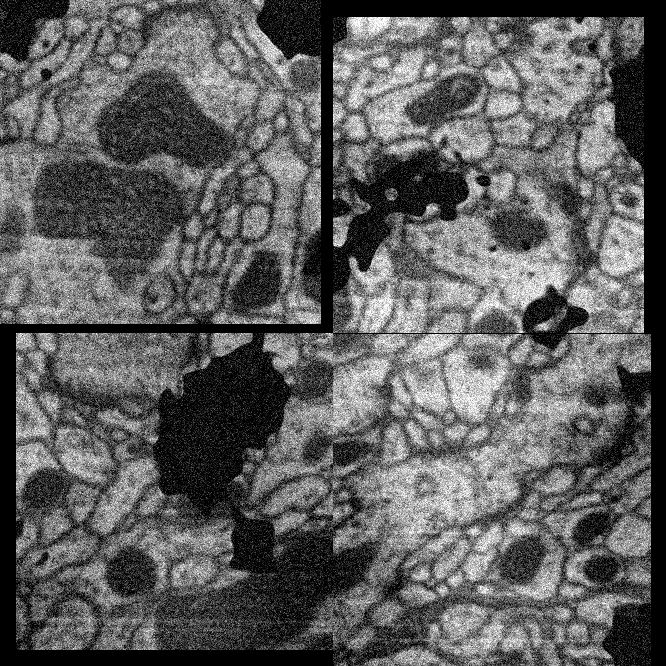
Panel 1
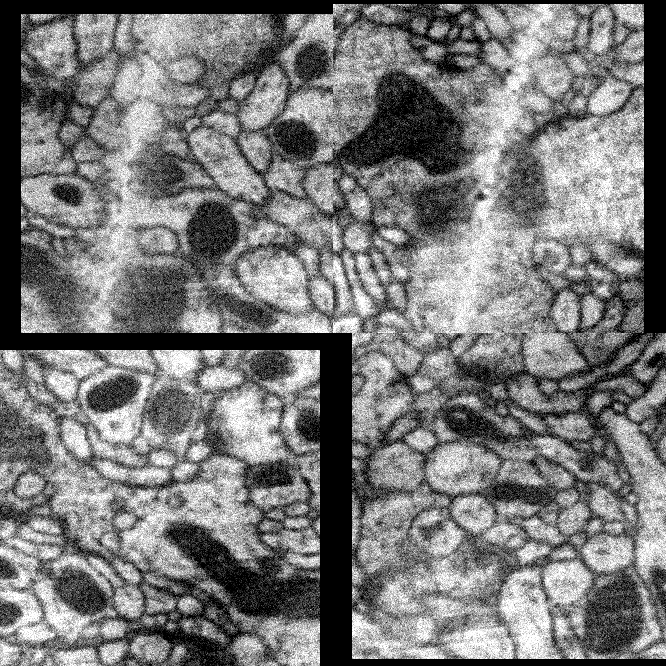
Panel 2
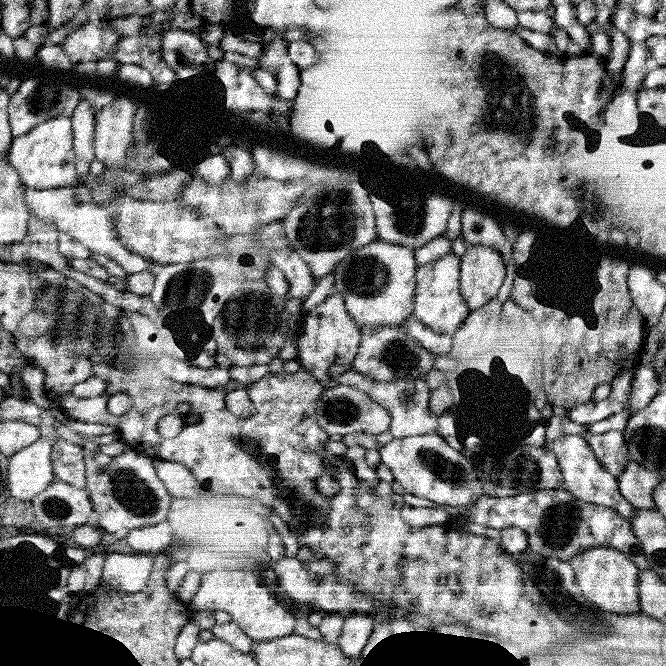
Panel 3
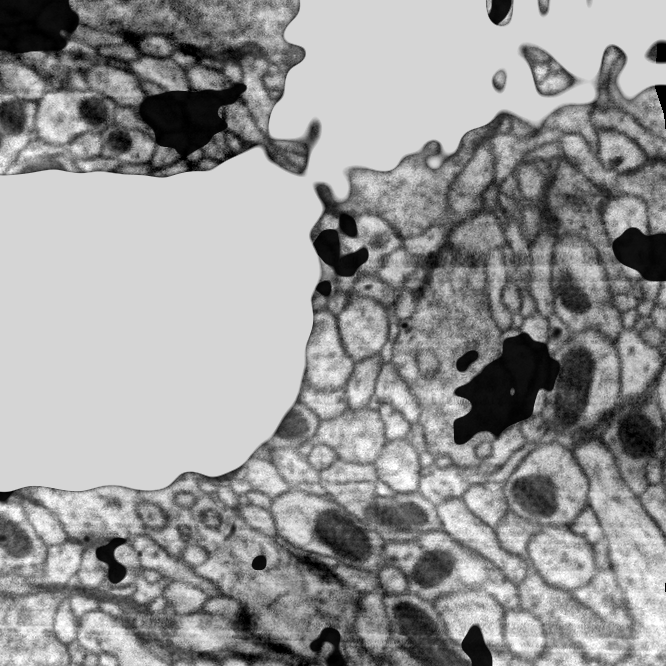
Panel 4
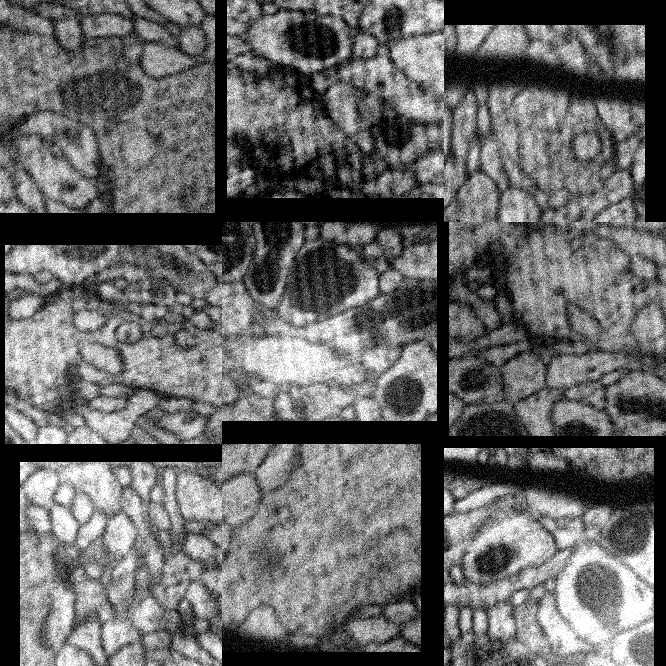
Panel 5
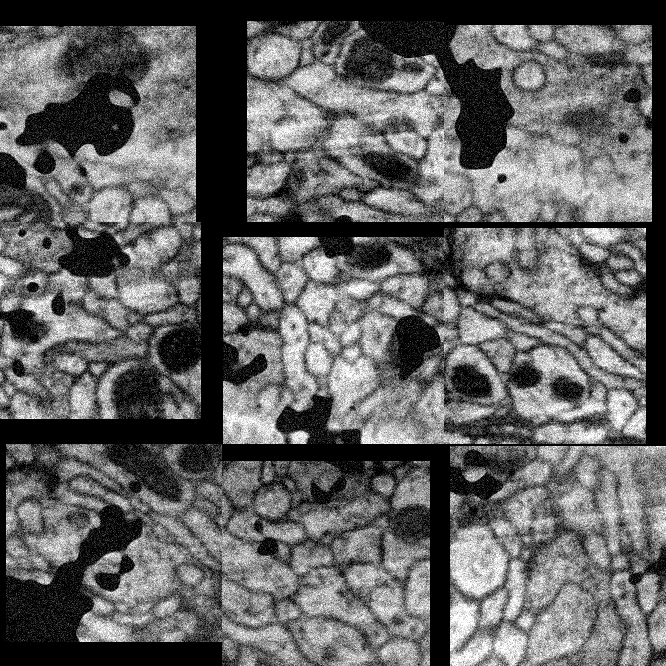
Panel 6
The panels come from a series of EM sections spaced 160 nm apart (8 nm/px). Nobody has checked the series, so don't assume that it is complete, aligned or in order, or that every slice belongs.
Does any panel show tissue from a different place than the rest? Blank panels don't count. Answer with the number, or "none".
none

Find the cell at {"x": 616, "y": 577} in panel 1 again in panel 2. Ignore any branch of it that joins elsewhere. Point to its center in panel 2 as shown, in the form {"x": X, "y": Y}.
{"x": 14, "y": 608}

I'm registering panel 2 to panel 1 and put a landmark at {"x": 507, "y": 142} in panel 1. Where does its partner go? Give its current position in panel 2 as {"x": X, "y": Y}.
{"x": 425, "y": 474}

